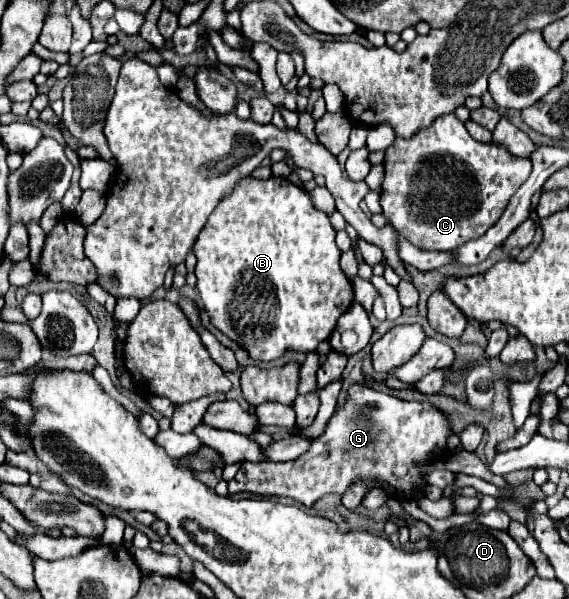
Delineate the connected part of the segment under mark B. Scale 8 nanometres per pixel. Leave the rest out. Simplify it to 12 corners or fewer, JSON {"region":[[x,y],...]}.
{"region":[[245,174],[193,252],[211,324],[277,360],[353,304],[329,216]]}

